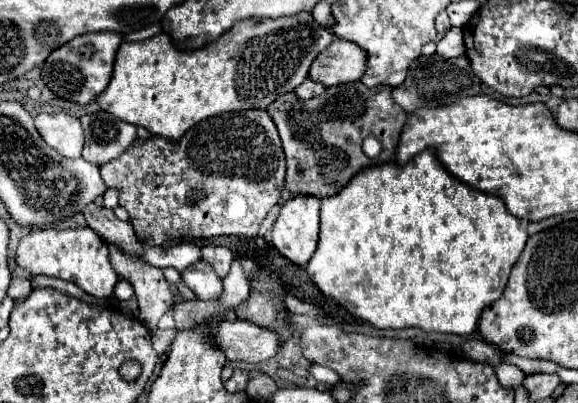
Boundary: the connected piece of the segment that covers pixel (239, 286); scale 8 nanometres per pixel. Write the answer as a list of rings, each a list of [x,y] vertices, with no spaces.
[[[234,260],[230,274],[224,278],[224,292],[220,296],[220,302],[234,308],[236,304],[244,302],[248,298],[248,294],[250,294],[250,280],[244,274],[242,264],[238,260]]]

